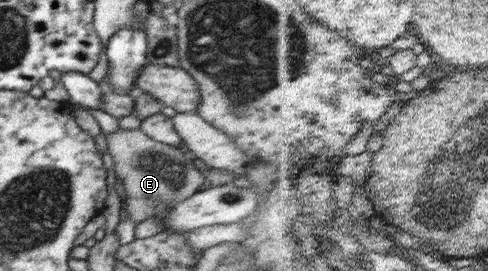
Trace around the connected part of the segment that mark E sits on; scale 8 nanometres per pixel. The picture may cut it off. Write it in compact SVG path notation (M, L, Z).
M140 127L134 130L120 128L105 136L115 175L124 185L123 205L126 215L137 224L154 217L158 209L177 205L193 196L205 183L205 177L195 169L186 152L151 139Z

